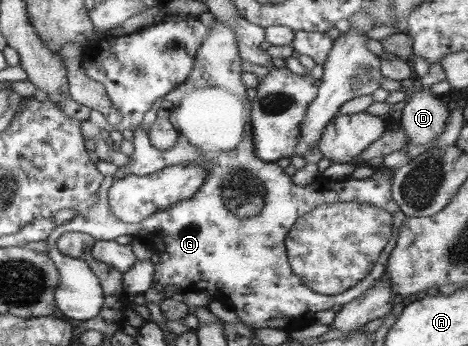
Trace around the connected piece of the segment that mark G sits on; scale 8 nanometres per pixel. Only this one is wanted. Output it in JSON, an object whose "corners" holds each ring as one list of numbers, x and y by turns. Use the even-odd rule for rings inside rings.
{"corners":[[215,17,212,27,209,28,209,34,205,37,201,48,196,52,194,67,191,70,191,74,187,76,187,80,181,86,173,88,173,91,166,94,161,100,157,99,153,103,151,110,145,114,140,128,133,131,132,143,135,151,129,156,129,163,119,167,115,176,105,176,99,191,97,191,97,203,85,215,73,217,65,224,57,225,53,228,53,232,46,238,48,248,46,253,53,260,54,266,58,271,58,286,54,293,54,302,56,308,63,316,79,321,89,321,90,324,92,319,102,312,106,299,100,286,100,280,94,276,87,264,79,258,65,256,57,249,57,240,64,232,85,232,85,234,93,236,95,240,115,241,123,234,140,238,143,244,146,244,149,249,157,252,161,257,161,261,154,268,152,288,155,288,159,293,163,293,163,296,169,286,181,288,181,294,205,291,213,299,231,307,245,326,253,327,253,330,261,328,281,330,283,328,281,326,283,318,285,318,285,324,287,324,287,320,295,322,295,318,297,318,297,324,299,324,299,322,303,322,305,310,307,310,307,314,311,318,313,312,329,310,335,304,348,304,362,296,365,292,368,292,379,282,381,276,385,274,391,251,396,244,399,229,401,229,403,220,406,217,399,205,393,200,391,194,393,172,383,167,375,170,373,175,366,179,355,179,349,176,340,182,336,182,333,187,328,186,322,178,318,178,305,186,294,184,292,176,285,172,285,163,265,162,255,153,253,128,251,128,252,105,247,98,247,86,241,80,241,73,245,71,241,64,242,61,235,32,233,32,229,24,225,24,225,22,221,22,219,18],[163,105,170,107,169,120,175,126,175,130,179,132,177,144,173,148,169,148,169,150,155,148,151,144,149,132,147,132,149,125,156,119,159,108],[179,163,197,163,203,165,208,172,207,176,205,176,205,182,201,184,201,188,198,188,192,197,169,205,163,210,157,211,151,218,147,218,137,224,127,224,117,219,117,216,113,214,108,198,109,187,115,181,129,175,145,176],[351,201,371,204,371,206,383,208,383,210,387,210,389,214,393,215,394,230,391,233,391,238,389,238,389,242,385,245,371,273,365,279,360,280,354,288,334,296,316,294,309,289,309,286,303,284,299,276,292,272,286,253,285,238,287,238,287,233,291,230,291,226,296,224,297,218,307,214,307,212,312,212,316,206]]}

